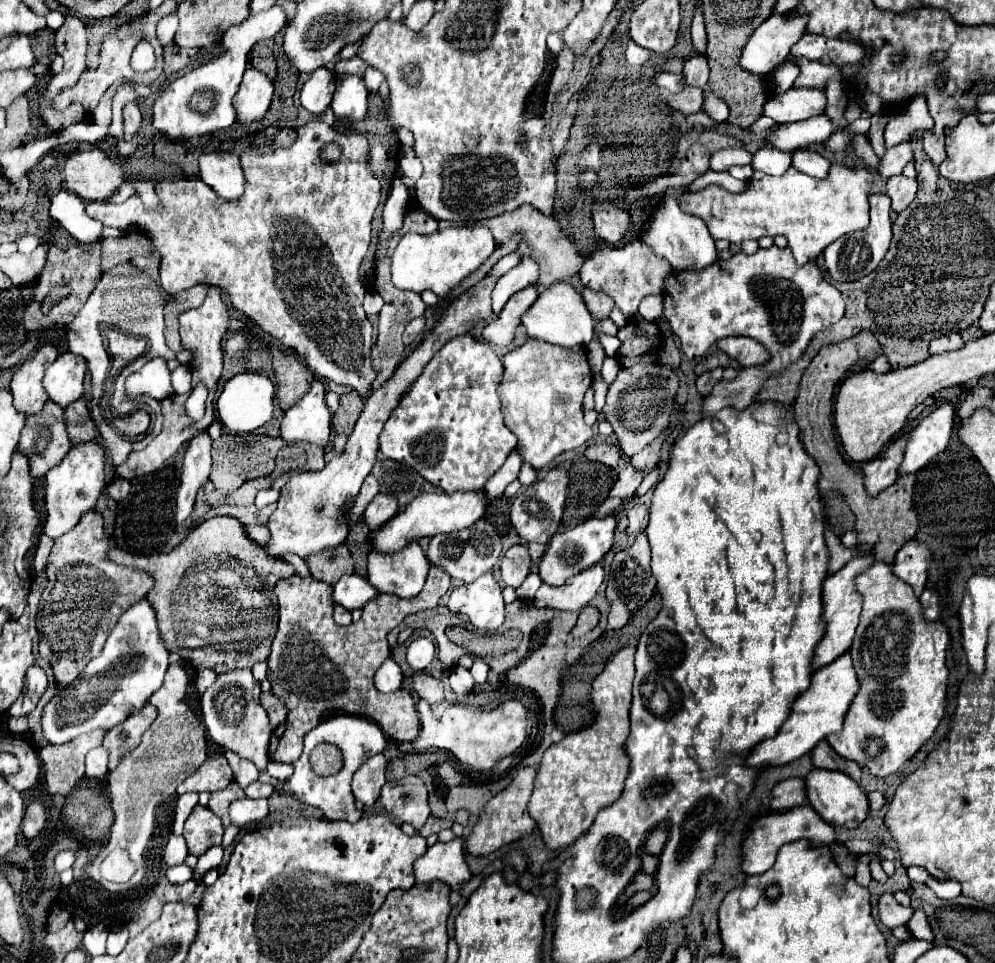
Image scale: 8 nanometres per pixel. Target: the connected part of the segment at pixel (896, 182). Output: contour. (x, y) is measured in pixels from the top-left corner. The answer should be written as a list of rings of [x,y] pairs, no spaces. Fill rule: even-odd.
[[[895,175],[887,179],[887,195],[893,201],[893,211],[901,213],[903,209],[909,207],[909,203],[915,199],[919,189],[917,177],[905,177],[905,175]]]

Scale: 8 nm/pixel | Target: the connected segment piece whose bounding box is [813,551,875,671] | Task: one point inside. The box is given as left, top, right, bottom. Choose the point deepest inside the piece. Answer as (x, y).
(841, 603)

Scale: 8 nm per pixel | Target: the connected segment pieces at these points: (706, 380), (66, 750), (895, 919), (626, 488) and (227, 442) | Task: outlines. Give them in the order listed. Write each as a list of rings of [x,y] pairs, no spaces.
[[[721,367],[703,373],[703,375],[697,379],[697,391],[699,391],[699,395],[707,397],[707,395],[711,393],[713,385],[715,385],[717,381],[721,381],[721,377],[723,377],[723,369],[721,369]]]
[[[95,729],[65,745],[47,745],[39,749],[49,795],[67,795],[75,787],[85,775],[85,755],[89,749],[101,745],[105,735],[107,729]]]
[[[883,893],[879,897],[879,919],[885,927],[893,929],[897,925],[907,925],[911,915],[913,915],[913,909],[899,905],[891,893]]]
[[[625,459],[621,465],[619,465],[619,477],[609,493],[611,499],[619,497],[619,499],[627,499],[629,495],[633,495],[637,491],[637,487],[641,485],[643,481],[643,471],[637,469],[629,459]]]
[[[249,433],[249,435],[221,435],[213,443],[213,469],[211,469],[213,485],[223,495],[229,495],[235,489],[239,489],[245,481],[269,475],[275,469],[275,455],[283,445],[285,445],[283,439],[273,439],[273,437],[265,437],[265,435],[255,435],[255,433]]]

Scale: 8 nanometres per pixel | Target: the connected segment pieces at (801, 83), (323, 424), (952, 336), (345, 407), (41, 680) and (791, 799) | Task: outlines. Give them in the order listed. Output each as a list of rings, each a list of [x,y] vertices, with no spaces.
[[[797,57],[797,65],[799,65],[801,73],[795,81],[795,87],[825,89],[831,75],[835,75],[839,71],[835,65],[823,65],[819,61],[809,61],[809,59],[803,59],[803,57]]]
[[[315,379],[301,401],[285,411],[281,421],[281,437],[289,443],[311,441],[327,445],[331,433],[331,411],[325,405],[325,385]]]
[[[947,333],[947,335],[941,335],[937,339],[933,339],[929,343],[929,353],[945,353],[945,351],[955,351],[955,349],[961,349],[963,345],[963,339],[959,333]]]
[[[347,393],[341,397],[341,405],[337,409],[337,413],[333,415],[333,427],[337,435],[347,435],[353,431],[361,411],[365,407],[365,397],[361,397],[359,393]]]
[[[39,665],[29,667],[25,675],[25,689],[23,695],[9,707],[9,715],[27,715],[29,711],[35,709],[39,697],[47,689],[47,677]]]
[[[799,777],[779,781],[771,791],[773,809],[791,809],[805,803],[805,783]]]

